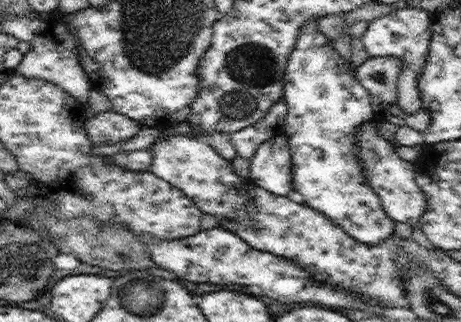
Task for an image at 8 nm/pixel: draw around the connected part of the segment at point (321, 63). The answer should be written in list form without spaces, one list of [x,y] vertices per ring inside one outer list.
[[[316,18],[303,24],[284,74],[282,100],[287,103],[287,119],[282,133],[287,135],[292,159],[293,190],[302,194],[303,202],[322,212],[352,238],[364,244],[380,244],[395,232],[396,222],[386,214],[379,196],[366,182],[362,165],[358,162],[357,128],[359,124],[374,119],[375,114],[368,91],[355,76],[356,72],[350,70],[349,64],[334,49],[332,39],[318,28]]]

